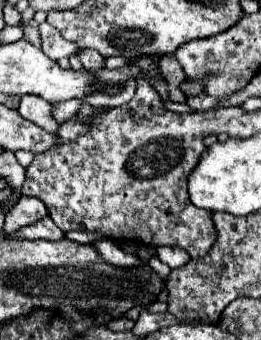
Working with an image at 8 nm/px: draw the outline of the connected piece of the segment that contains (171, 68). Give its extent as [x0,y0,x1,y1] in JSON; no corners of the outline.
[158,56,186,104]

